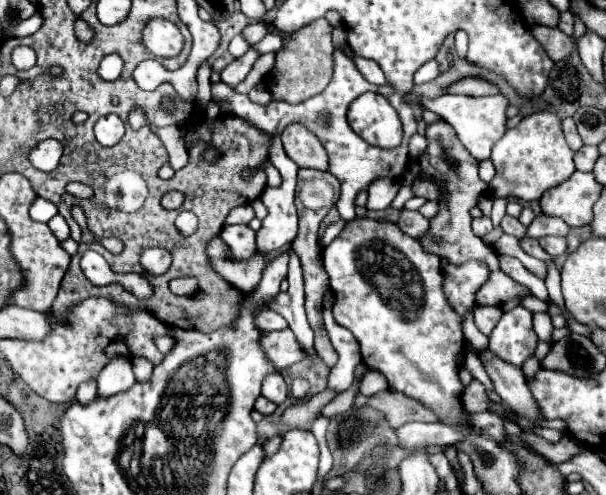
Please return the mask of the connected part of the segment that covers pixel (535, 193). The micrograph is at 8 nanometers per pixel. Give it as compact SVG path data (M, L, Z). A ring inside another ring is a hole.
M535 112L525 116L515 128L509 128L501 140L495 142L491 160L497 166L497 176L489 184L493 196L515 196L521 200L539 200L545 190L565 182L573 172L575 152L567 148L561 130L561 118L551 112Z

